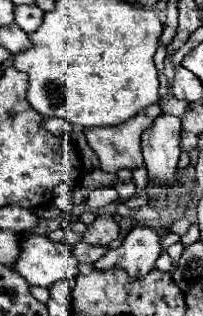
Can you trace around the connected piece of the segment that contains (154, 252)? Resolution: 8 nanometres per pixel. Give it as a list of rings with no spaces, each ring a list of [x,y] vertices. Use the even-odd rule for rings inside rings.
[[[136,226],[126,236],[122,248],[108,250],[94,266],[98,270],[110,270],[110,268],[120,266],[130,276],[142,278],[154,268],[160,254],[162,254],[162,244],[160,244],[154,228],[152,226]]]

